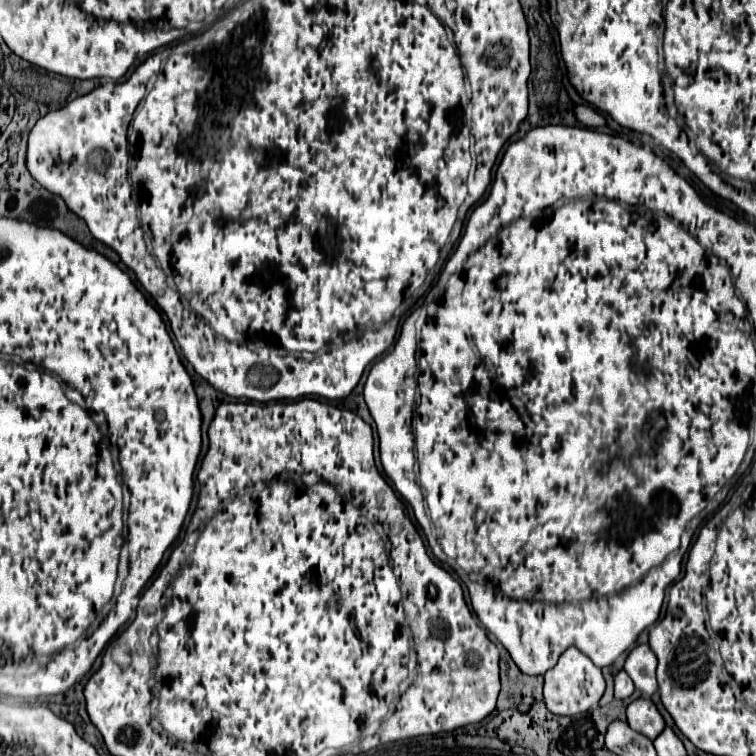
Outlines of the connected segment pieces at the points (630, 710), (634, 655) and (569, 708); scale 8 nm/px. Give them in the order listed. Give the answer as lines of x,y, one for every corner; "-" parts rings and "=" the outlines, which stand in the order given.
638,698
632,704
628,704
626,716
630,728
648,736
650,740
654,740
666,726
662,714
658,712
656,704
650,698
=
638,644
626,658
624,670
634,680
634,686
642,692
642,696
652,696
658,690
656,662
658,660
648,644
=
568,648
560,656
558,664
544,674
544,702
548,710
558,716
580,714
596,706
604,694
604,688
606,688
606,682
604,682
602,670
588,656
584,656
578,648

